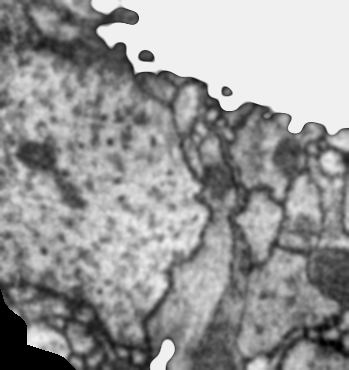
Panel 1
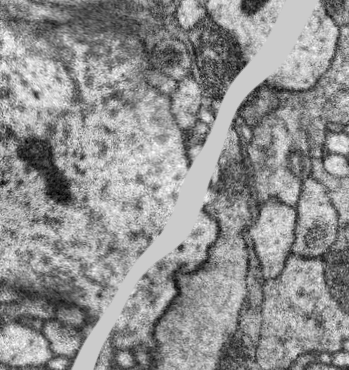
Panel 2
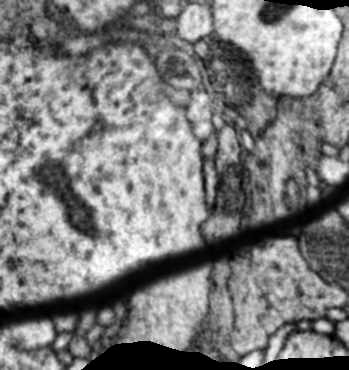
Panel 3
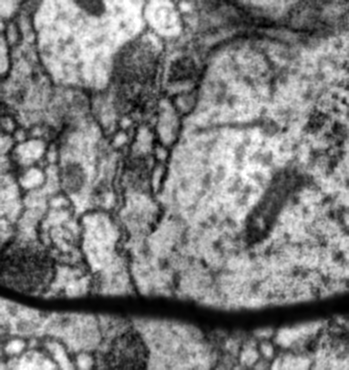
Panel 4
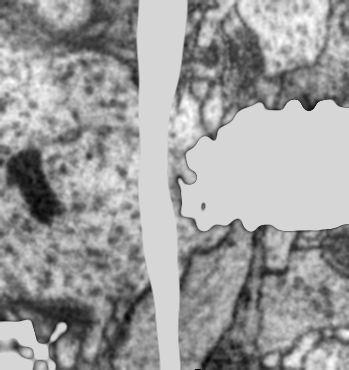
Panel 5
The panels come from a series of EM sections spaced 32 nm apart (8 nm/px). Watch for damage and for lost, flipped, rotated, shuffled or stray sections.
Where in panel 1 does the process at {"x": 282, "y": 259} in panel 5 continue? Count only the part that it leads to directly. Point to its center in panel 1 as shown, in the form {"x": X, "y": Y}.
{"x": 260, "y": 222}

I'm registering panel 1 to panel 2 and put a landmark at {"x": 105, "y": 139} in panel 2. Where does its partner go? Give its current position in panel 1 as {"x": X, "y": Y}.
{"x": 122, "y": 154}

